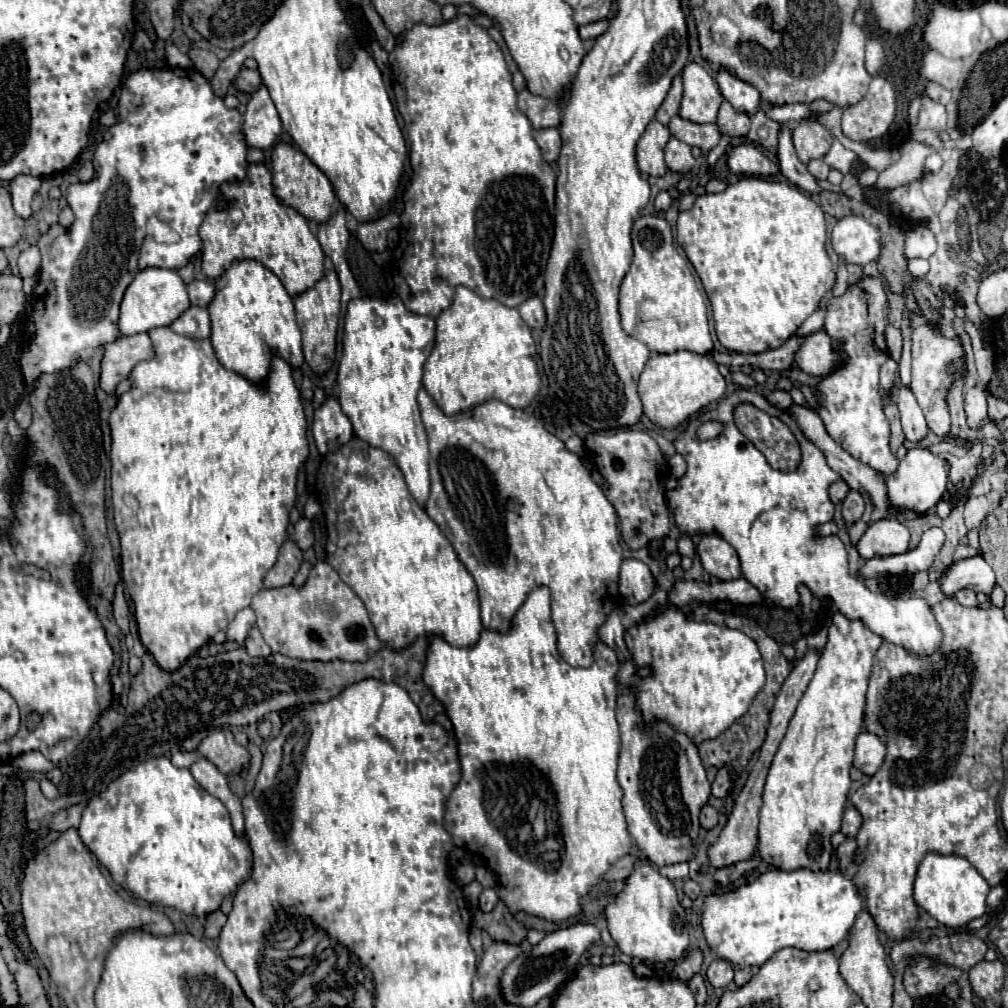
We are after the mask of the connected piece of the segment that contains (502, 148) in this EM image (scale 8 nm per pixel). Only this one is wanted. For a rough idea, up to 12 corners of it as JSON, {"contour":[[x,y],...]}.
{"contour":[[472,16],[390,52],[396,294],[544,296],[556,174]]}

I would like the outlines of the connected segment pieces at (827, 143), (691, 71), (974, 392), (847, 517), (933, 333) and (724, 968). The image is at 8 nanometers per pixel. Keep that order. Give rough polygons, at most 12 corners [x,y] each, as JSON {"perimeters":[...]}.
{"perimeters":[[[816,118],[792,128],[798,158],[826,156],[834,136]],[[700,64],[682,70],[678,114],[696,124],[716,122],[724,96]],[[982,386],[966,392],[966,416],[980,426],[988,420]],[[850,490],[842,502],[842,516],[848,526],[864,512],[862,494]],[[932,326],[911,336],[911,383],[928,430],[950,432],[948,364],[964,348]],[[714,960],[706,976],[714,988],[730,986],[732,964]]]}

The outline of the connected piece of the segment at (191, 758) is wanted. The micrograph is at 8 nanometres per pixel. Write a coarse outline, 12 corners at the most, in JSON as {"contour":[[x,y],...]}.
{"contour":[[174,752],[176,766],[190,768],[198,760],[196,752]]}

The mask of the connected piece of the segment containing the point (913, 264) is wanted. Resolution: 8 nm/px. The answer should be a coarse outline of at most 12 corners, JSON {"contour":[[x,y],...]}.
{"contour":[[914,258],[908,262],[912,276],[922,278],[928,272],[928,260]]}

